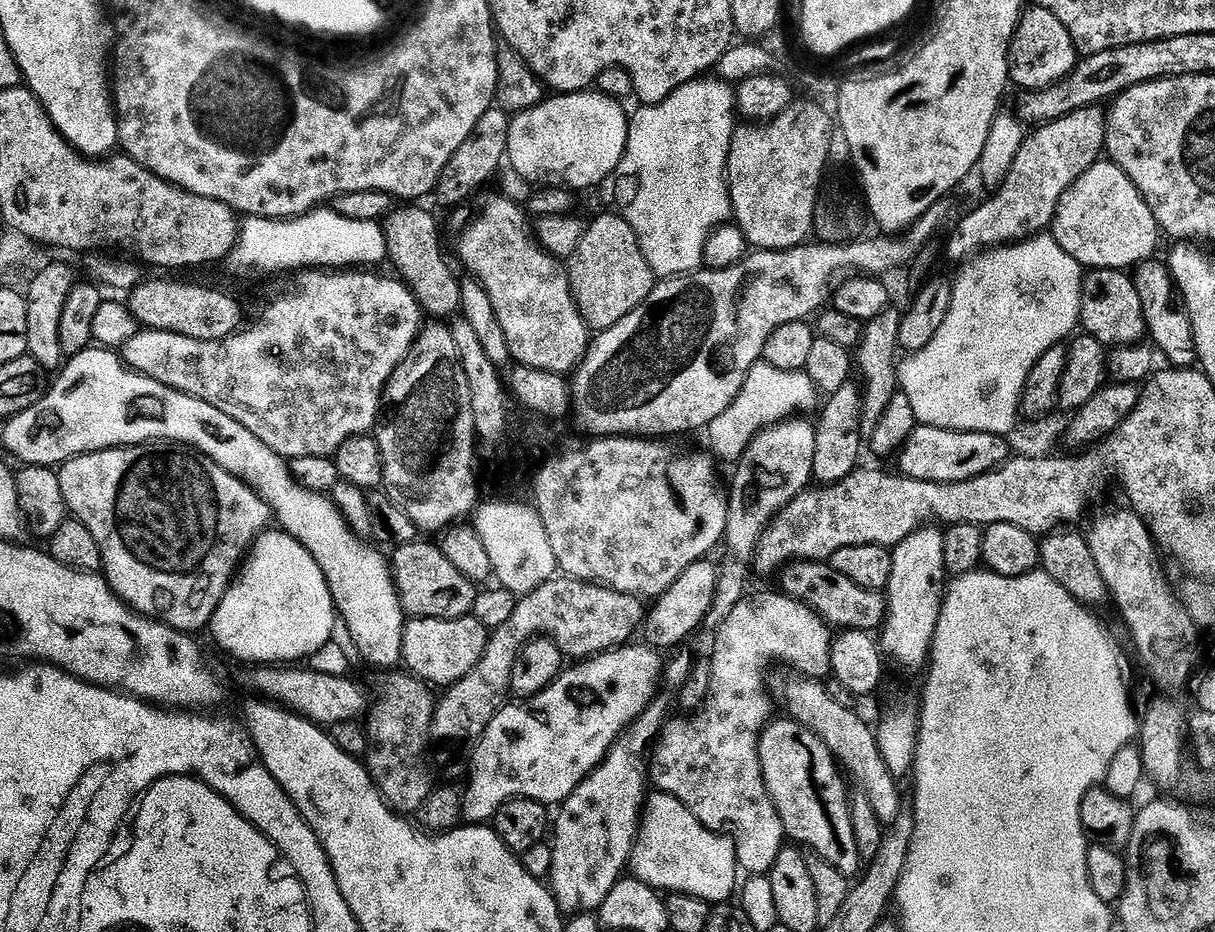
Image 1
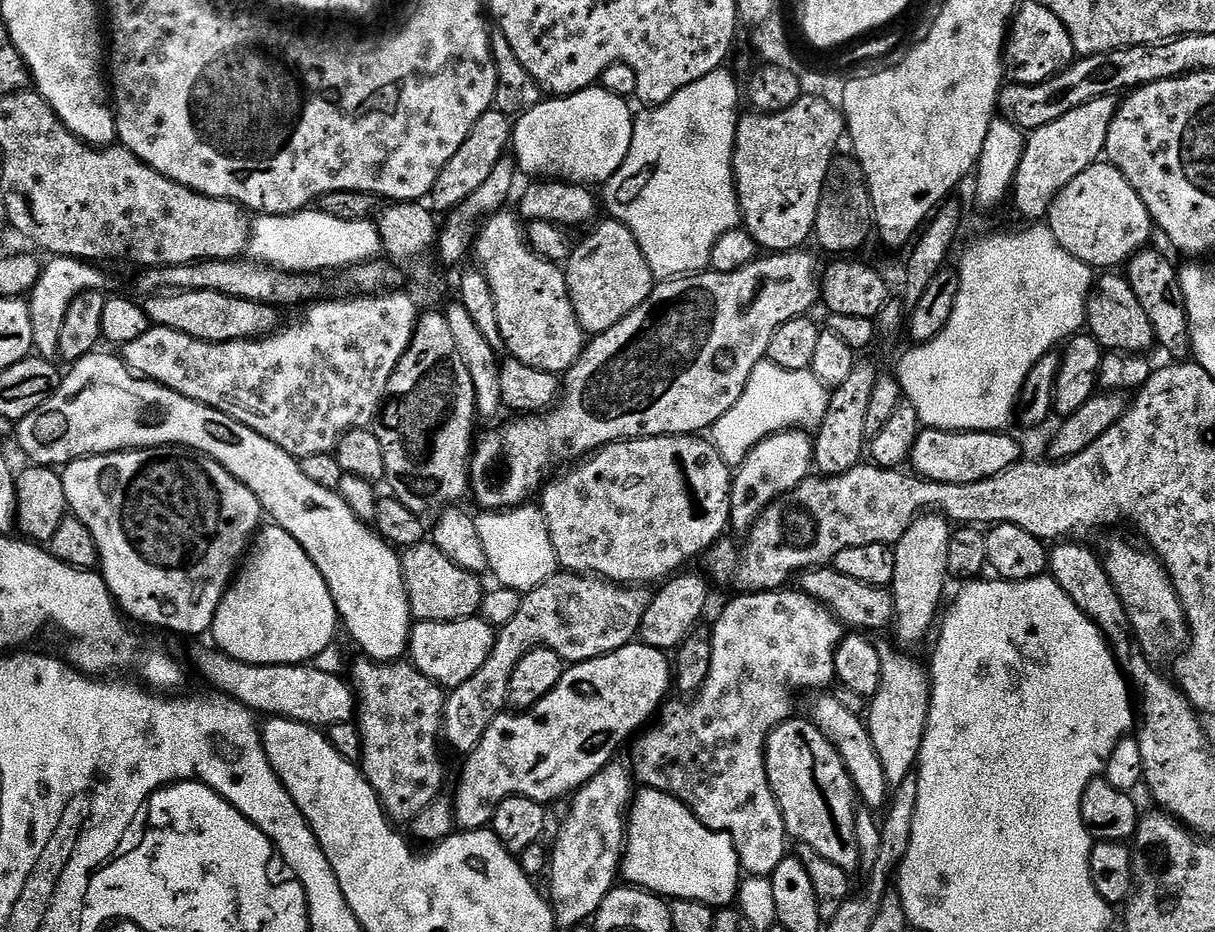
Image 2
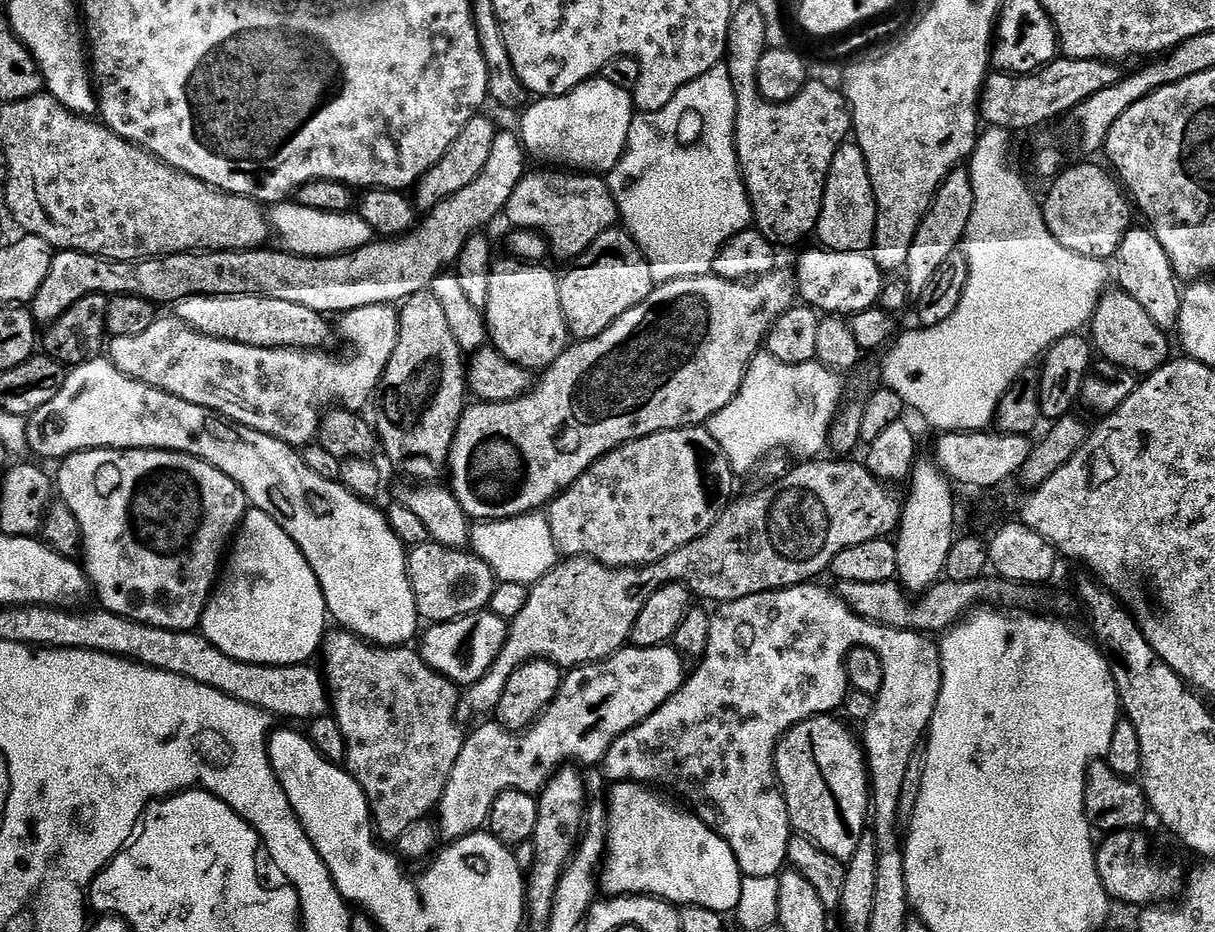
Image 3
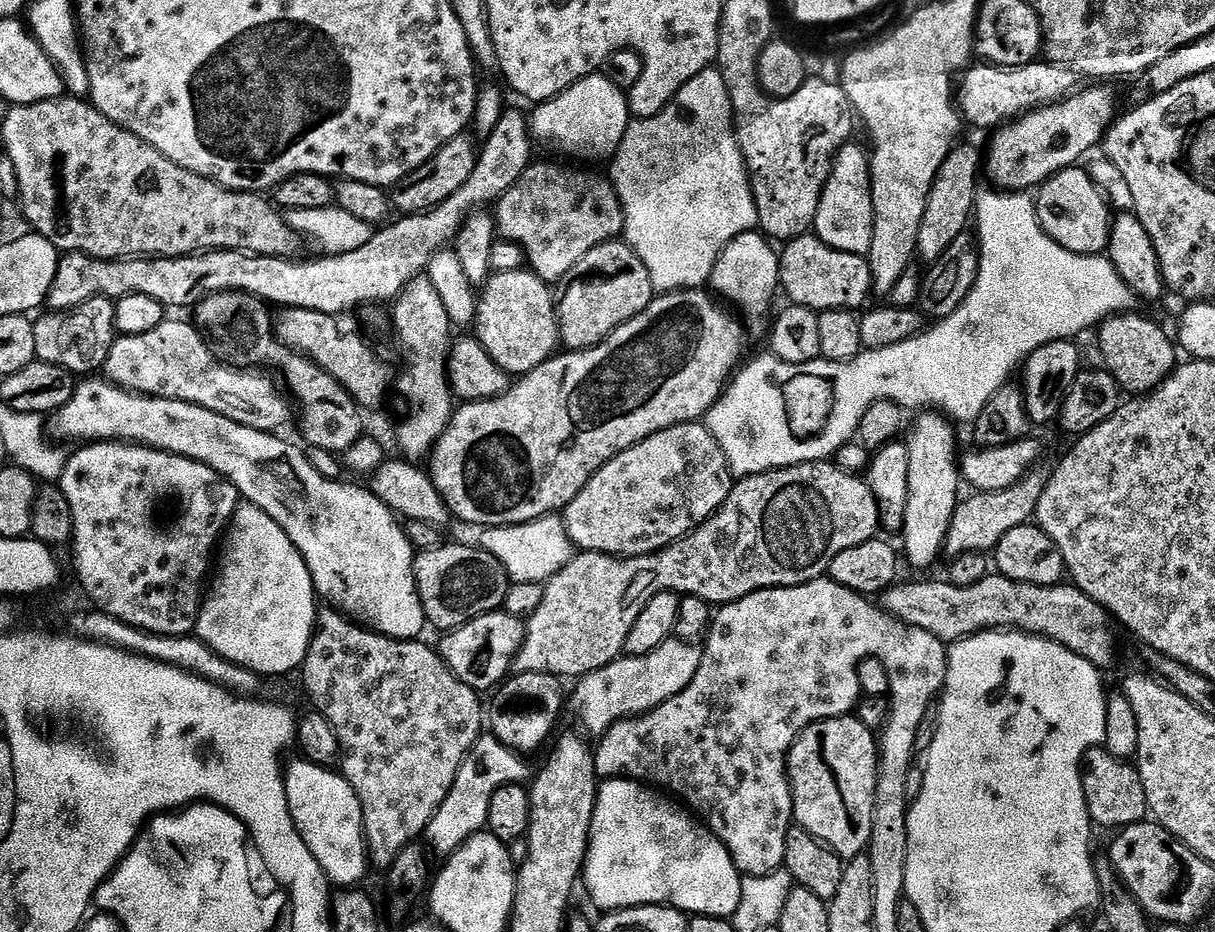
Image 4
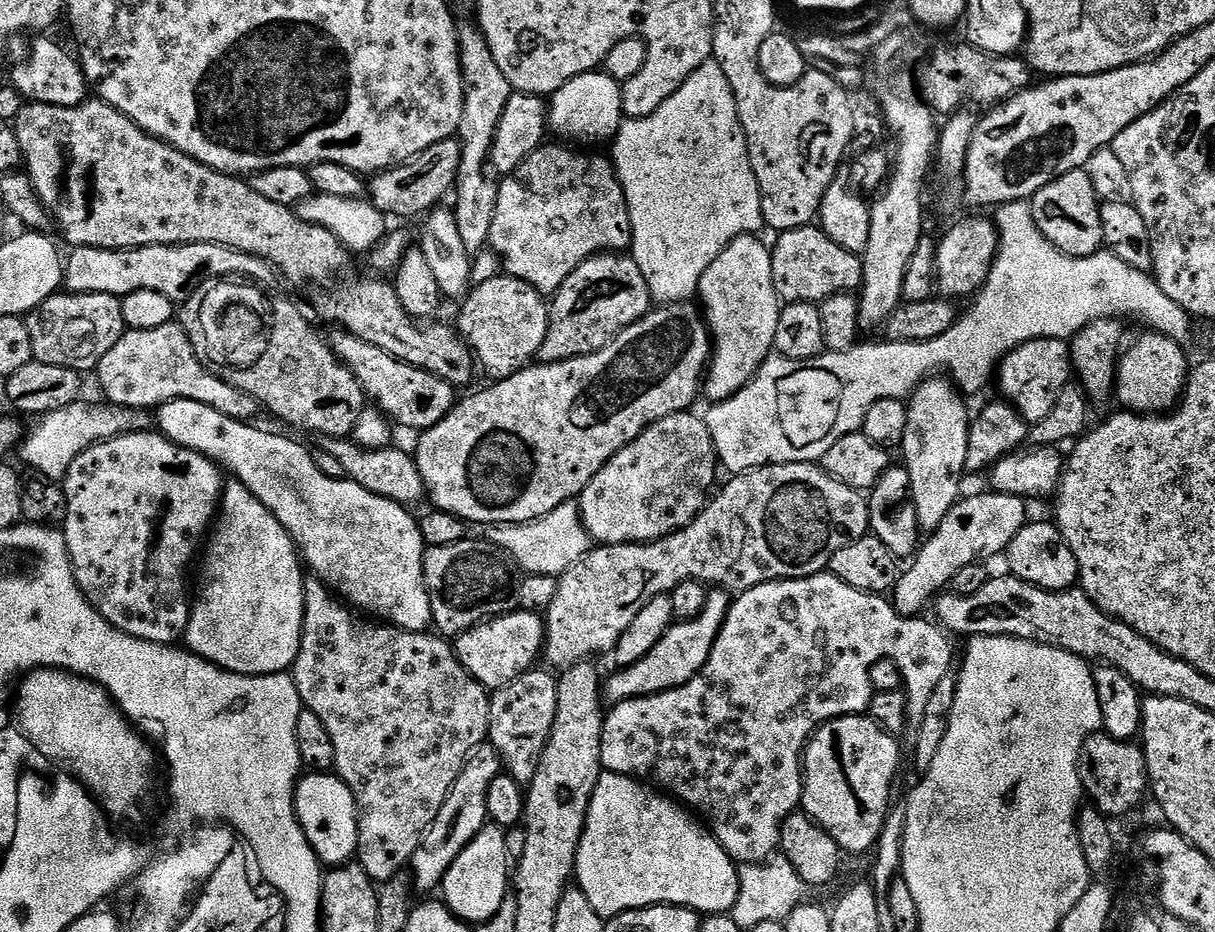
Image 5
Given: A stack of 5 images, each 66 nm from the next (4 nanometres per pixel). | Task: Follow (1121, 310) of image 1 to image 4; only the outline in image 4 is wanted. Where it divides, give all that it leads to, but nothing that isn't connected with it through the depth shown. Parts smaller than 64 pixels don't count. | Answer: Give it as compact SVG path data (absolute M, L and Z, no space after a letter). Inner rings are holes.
M1136 310L1109 316L1099 325L1099 332L1100 356L1104 359L1103 367L1117 380L1125 393L1155 392L1157 386L1178 367L1178 359L1176 360L1178 348L1173 337L1171 340L1154 321L1139 316Z

